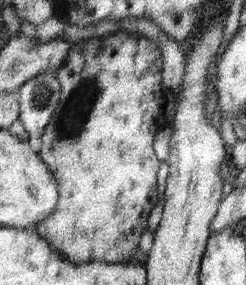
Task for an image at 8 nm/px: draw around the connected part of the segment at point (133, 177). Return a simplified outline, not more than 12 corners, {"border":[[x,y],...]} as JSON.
{"border":[[158,43],[72,44],[36,230],[130,263],[160,202]]}

